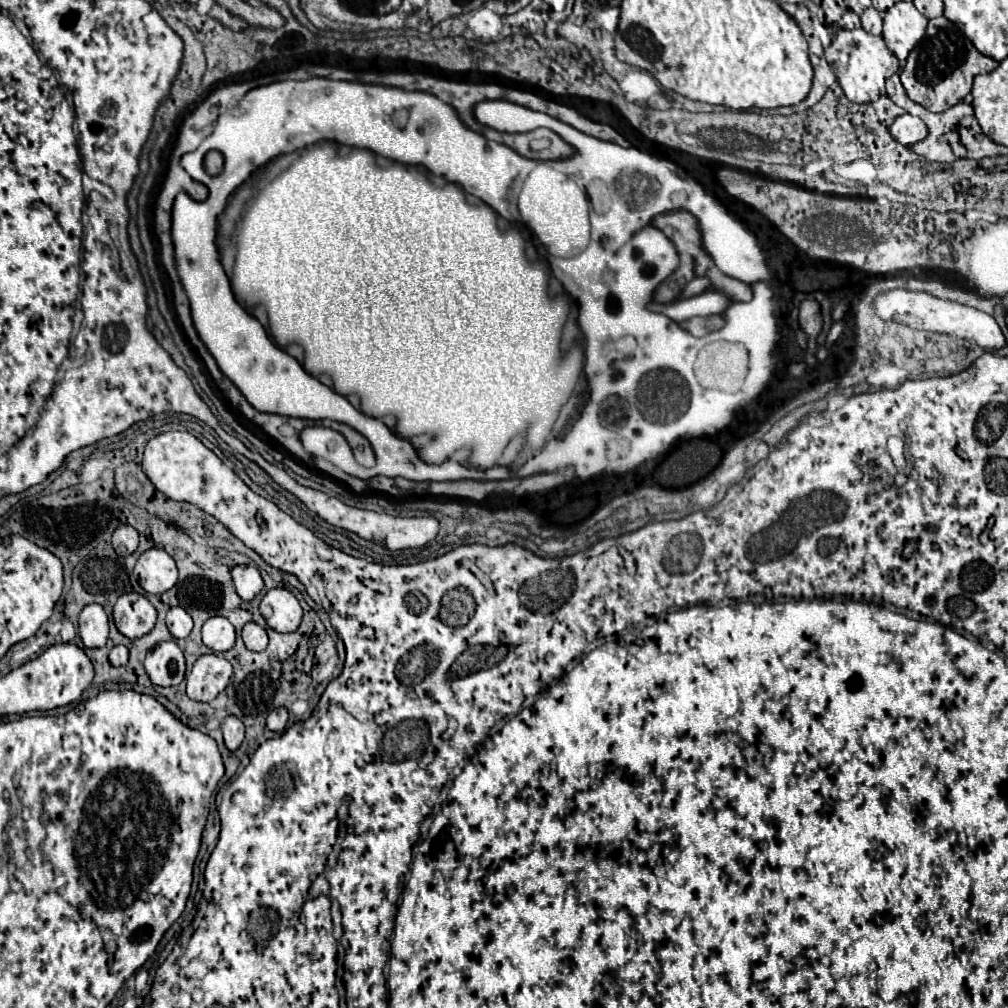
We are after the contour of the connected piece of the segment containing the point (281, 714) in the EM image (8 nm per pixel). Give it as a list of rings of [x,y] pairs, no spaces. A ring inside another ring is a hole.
[[[276,708],[274,712],[270,712],[270,716],[266,720],[266,726],[272,732],[282,732],[286,728],[286,722],[288,722],[288,710],[286,708]]]

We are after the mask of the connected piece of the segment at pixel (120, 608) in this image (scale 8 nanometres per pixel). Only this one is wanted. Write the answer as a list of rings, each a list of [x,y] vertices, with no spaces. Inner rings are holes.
[[[130,592],[122,594],[114,604],[114,624],[120,634],[136,640],[148,634],[156,624],[156,610],[146,596]]]

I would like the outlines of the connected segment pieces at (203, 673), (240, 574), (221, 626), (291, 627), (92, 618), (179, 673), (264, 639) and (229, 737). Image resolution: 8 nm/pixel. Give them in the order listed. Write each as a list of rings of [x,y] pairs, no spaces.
[[[218,654],[200,656],[194,662],[190,676],[186,678],[188,682],[186,694],[196,702],[210,702],[226,688],[230,676],[232,676],[232,668],[226,658]]]
[[[236,566],[232,570],[232,580],[234,580],[236,592],[242,600],[256,598],[264,588],[262,576],[260,576],[256,566]]]
[[[214,616],[214,618],[206,620],[206,624],[202,626],[202,642],[212,652],[230,650],[234,646],[234,640],[236,640],[234,626],[222,616]]]
[[[286,588],[268,590],[260,602],[260,614],[276,632],[294,632],[302,620],[302,608],[296,596]]]
[[[90,604],[80,612],[80,638],[86,648],[102,648],[108,640],[108,616],[100,604]]]
[[[174,640],[154,646],[144,660],[144,668],[154,686],[178,686],[184,680],[184,654]]]
[[[248,622],[242,630],[242,640],[246,644],[248,650],[254,650],[254,652],[262,652],[268,644],[268,636],[266,636],[266,630],[262,626],[258,626],[256,622]]]
[[[228,716],[224,720],[222,732],[224,732],[224,744],[226,744],[226,748],[230,752],[234,752],[242,744],[242,740],[244,740],[244,724],[236,716]]]

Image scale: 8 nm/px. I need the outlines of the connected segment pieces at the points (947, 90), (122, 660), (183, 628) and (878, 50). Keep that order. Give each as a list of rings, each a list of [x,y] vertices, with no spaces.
[[[940,16],[930,20],[924,38],[910,52],[906,66],[900,72],[900,80],[914,102],[922,104],[930,112],[944,112],[946,108],[962,102],[966,94],[970,94],[974,76],[992,72],[996,66],[998,62],[994,58],[980,54],[950,20]]]
[[[114,646],[110,650],[110,664],[112,666],[124,666],[128,662],[128,650],[126,646]]]
[[[176,606],[168,610],[166,626],[174,638],[186,638],[192,632],[192,618],[184,608]]]
[[[838,30],[832,44],[824,50],[824,58],[828,60],[832,72],[838,78],[846,98],[850,104],[866,104],[886,95],[885,82],[892,74],[898,72],[898,58],[888,50],[882,36],[870,36],[866,30]]]

